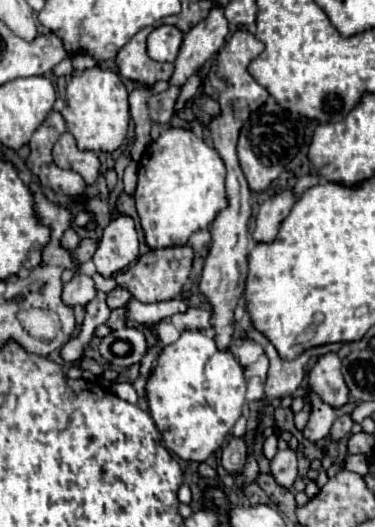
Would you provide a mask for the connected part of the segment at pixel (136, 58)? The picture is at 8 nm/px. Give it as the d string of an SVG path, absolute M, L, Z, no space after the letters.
M151 28L141 30L141 34L135 34L129 44L125 44L115 62L119 68L119 74L123 78L129 78L137 84L153 86L157 80L167 80L173 76L173 64L159 64L149 58L147 54L147 36L151 34Z

